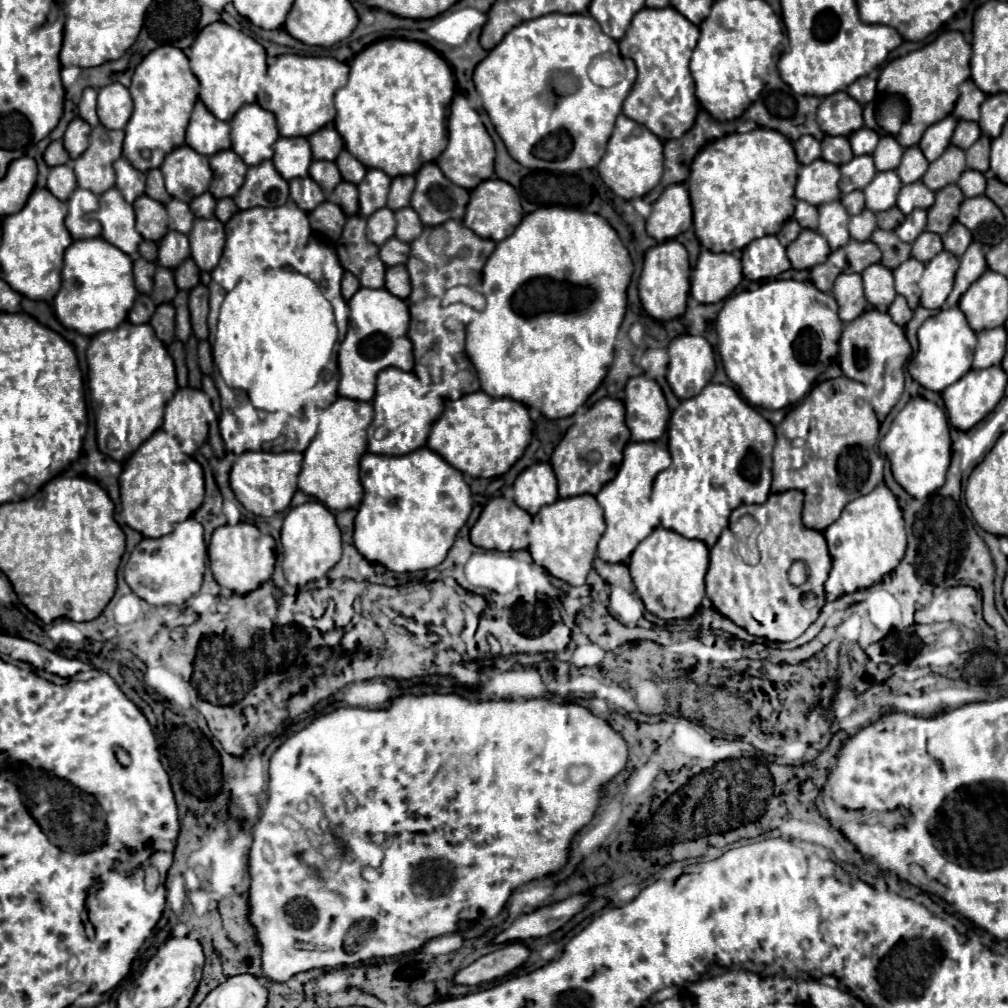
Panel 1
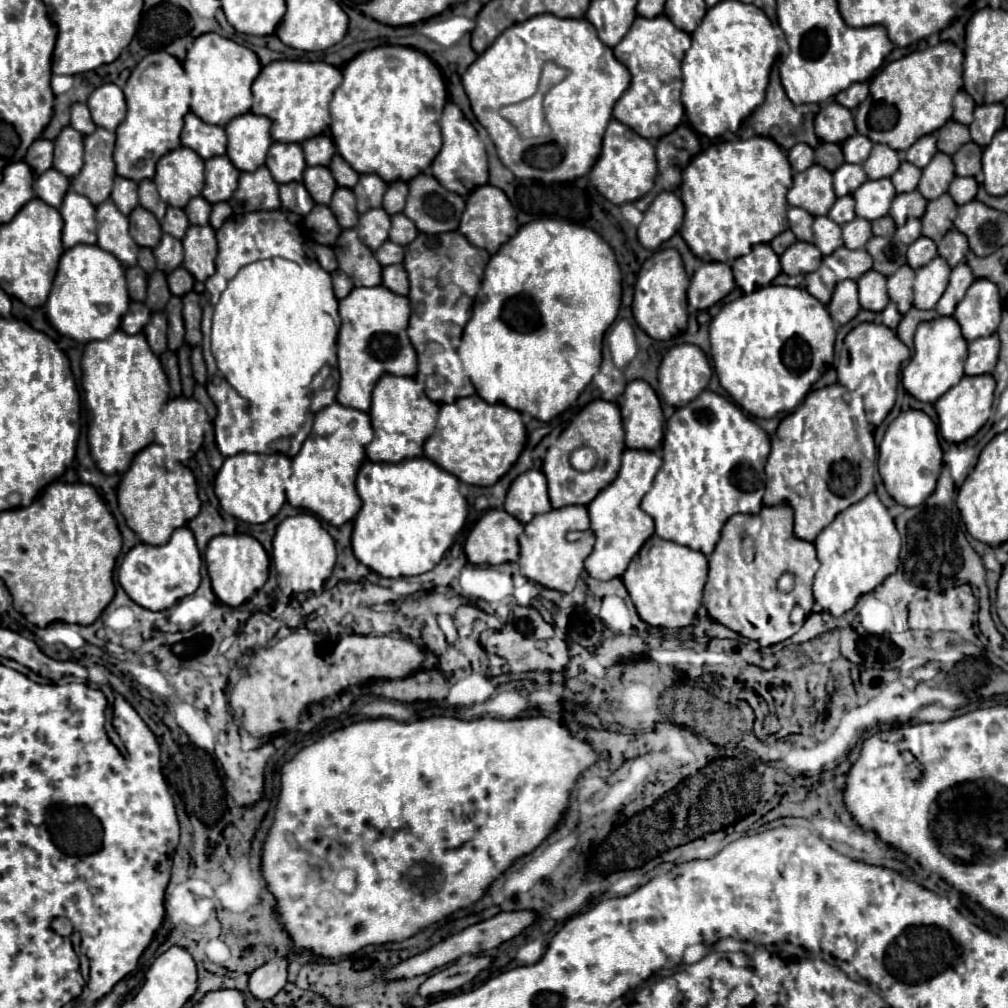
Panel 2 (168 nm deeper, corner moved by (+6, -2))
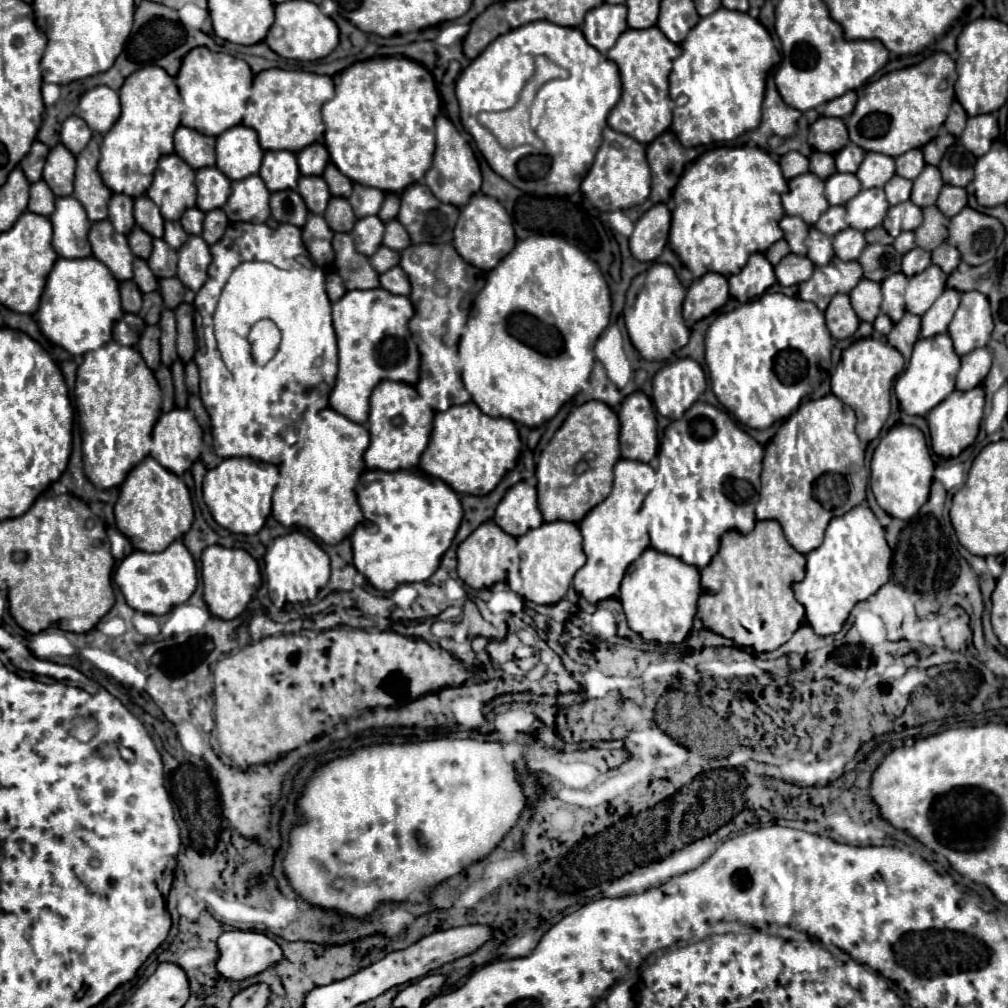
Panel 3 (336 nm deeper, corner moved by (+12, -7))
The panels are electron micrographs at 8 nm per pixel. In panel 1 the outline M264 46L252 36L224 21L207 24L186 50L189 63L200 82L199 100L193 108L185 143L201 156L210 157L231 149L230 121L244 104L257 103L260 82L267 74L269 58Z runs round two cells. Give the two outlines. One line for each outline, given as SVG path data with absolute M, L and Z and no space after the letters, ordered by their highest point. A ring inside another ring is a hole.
M224 21L207 24L186 50L189 63L200 82L199 100L218 120L229 121L244 104L257 103L260 82L267 74L269 58L264 46L252 36Z
M197 100L186 129L185 143L207 157L231 149L230 121L218 120L204 102Z

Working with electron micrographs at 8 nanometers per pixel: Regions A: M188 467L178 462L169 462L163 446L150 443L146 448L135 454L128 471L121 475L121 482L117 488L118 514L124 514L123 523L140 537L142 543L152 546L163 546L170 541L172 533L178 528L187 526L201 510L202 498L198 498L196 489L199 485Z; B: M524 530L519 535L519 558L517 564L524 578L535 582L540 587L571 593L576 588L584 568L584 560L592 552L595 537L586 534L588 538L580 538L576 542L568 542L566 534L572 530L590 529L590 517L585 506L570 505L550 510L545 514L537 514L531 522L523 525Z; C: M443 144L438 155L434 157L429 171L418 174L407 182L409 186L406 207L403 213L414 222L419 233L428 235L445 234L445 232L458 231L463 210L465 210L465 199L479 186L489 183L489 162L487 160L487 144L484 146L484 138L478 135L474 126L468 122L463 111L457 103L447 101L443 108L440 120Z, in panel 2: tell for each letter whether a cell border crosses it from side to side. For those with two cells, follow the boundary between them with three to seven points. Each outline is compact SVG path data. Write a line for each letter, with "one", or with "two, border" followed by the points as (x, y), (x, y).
A: one
B: one
C: two, border (429, 170), (446, 189), (454, 191), (465, 198)

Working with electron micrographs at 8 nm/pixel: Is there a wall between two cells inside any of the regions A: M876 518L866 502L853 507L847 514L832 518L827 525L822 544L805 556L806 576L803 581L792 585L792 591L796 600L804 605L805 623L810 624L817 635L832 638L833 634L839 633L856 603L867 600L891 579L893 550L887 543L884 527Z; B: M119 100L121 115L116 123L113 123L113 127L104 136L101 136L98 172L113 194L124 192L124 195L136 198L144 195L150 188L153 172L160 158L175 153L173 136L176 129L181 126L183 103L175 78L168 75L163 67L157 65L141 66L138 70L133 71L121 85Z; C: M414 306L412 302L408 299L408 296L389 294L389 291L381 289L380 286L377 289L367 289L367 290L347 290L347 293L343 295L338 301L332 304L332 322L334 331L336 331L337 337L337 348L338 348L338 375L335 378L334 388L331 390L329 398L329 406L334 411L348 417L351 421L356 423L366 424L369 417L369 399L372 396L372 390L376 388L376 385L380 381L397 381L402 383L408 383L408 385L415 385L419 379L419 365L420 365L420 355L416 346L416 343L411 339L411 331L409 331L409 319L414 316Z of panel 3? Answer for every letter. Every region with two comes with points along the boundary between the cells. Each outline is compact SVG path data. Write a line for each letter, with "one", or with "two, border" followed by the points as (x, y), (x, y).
A: one
B: one
C: one

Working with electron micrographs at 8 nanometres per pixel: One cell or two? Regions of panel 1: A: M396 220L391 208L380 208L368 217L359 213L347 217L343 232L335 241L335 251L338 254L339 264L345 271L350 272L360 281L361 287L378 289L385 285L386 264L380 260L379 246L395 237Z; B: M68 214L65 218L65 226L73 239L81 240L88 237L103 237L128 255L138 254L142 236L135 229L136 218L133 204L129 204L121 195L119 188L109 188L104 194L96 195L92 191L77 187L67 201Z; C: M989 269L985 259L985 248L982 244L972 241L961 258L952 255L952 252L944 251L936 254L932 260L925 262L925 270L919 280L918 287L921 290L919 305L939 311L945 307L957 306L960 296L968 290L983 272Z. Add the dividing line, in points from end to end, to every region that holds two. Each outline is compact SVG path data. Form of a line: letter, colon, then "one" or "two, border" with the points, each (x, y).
A: two, border (367, 217), (365, 235), (378, 247)
B: two, border (99, 195), (95, 217), (100, 224), (101, 236)
C: two, border (959, 259), (953, 286), (946, 300), (948, 305)

